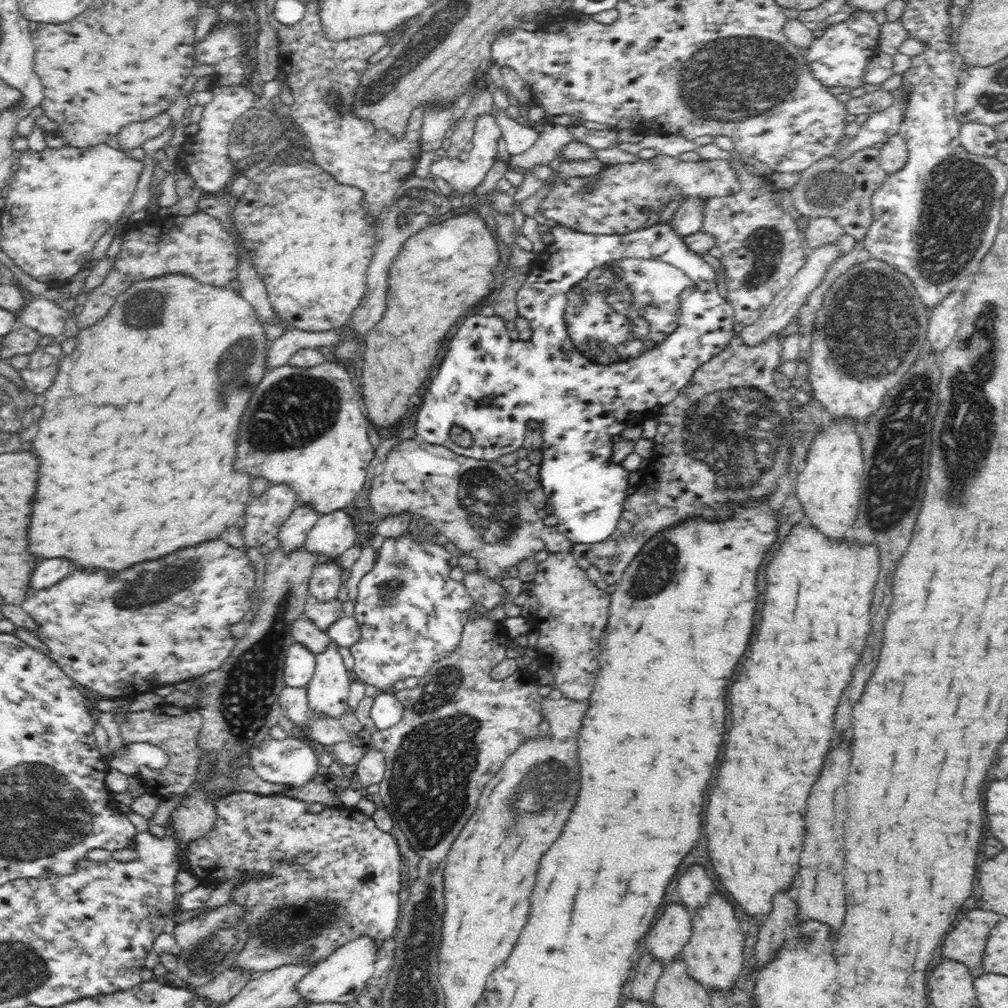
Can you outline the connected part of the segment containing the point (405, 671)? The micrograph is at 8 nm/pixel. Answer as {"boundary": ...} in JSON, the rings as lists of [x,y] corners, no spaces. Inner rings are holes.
{"boundary":[[[406,532],[402,537],[388,537],[384,539],[384,542],[380,548],[377,549],[376,560],[374,566],[370,572],[367,572],[357,584],[357,599],[355,600],[356,606],[354,606],[353,617],[357,620],[360,627],[360,640],[357,640],[352,646],[349,646],[352,658],[354,659],[353,671],[356,674],[358,681],[367,684],[372,684],[382,690],[382,692],[391,691],[390,686],[396,684],[401,686],[402,681],[406,678],[420,678],[424,676],[435,662],[448,656],[453,650],[456,650],[458,644],[460,644],[462,628],[467,623],[468,614],[476,606],[476,602],[469,595],[466,585],[463,581],[458,581],[450,578],[450,571],[452,567],[448,563],[448,560],[454,555],[453,548],[446,544],[436,545],[432,540],[428,540],[428,537],[424,537],[424,541],[414,540],[414,536],[410,532]]]}

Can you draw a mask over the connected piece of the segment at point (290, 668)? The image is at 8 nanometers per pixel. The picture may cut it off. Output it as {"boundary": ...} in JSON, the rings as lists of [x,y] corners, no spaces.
{"boundary":[[[292,642],[285,657],[283,677],[285,686],[292,688],[305,688],[313,677],[314,669],[316,668],[316,654],[312,654],[305,646]]]}

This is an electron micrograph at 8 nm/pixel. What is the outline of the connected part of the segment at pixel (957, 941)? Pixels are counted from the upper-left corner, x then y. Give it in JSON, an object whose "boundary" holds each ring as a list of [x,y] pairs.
{"boundary":[[[988,910],[968,912],[954,930],[944,938],[942,952],[946,958],[962,962],[968,966],[972,976],[984,974],[982,956],[990,930],[998,922],[998,916]]]}

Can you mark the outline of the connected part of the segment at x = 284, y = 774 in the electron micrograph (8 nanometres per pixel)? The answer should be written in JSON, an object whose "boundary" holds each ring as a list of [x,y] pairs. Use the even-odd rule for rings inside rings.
{"boundary":[[[286,737],[284,740],[266,738],[258,746],[250,750],[250,766],[256,774],[265,781],[286,784],[289,787],[301,787],[309,780],[324,778],[324,771],[316,758],[315,750],[300,738]]]}

